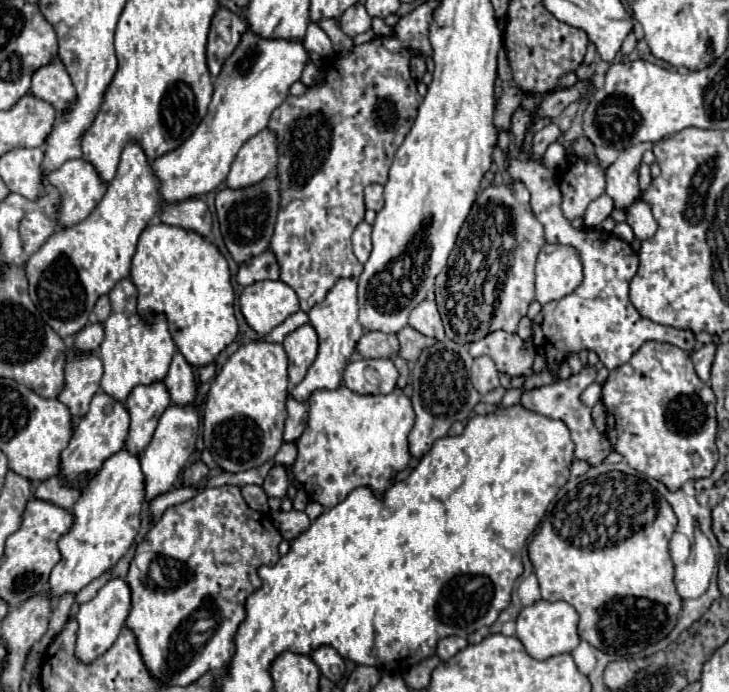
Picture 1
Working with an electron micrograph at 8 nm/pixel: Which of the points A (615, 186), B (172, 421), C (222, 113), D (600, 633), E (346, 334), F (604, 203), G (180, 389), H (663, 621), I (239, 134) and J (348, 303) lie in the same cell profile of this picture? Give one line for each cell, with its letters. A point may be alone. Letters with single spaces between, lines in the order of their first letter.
A
B
C I
D H
E J
F
G

